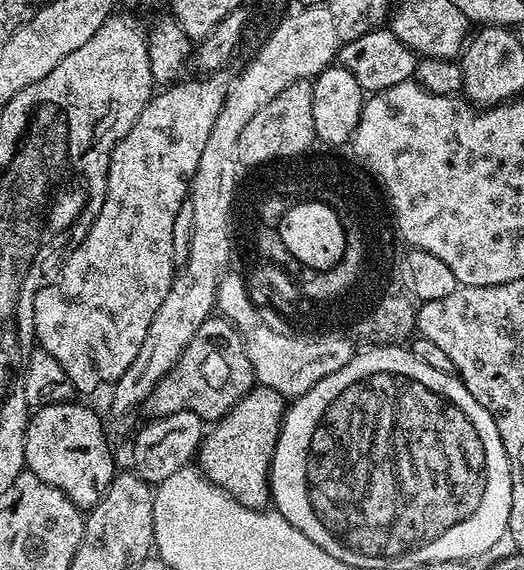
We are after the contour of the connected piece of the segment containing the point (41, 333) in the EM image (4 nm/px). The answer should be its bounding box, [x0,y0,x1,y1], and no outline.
[34,74,229,393]

